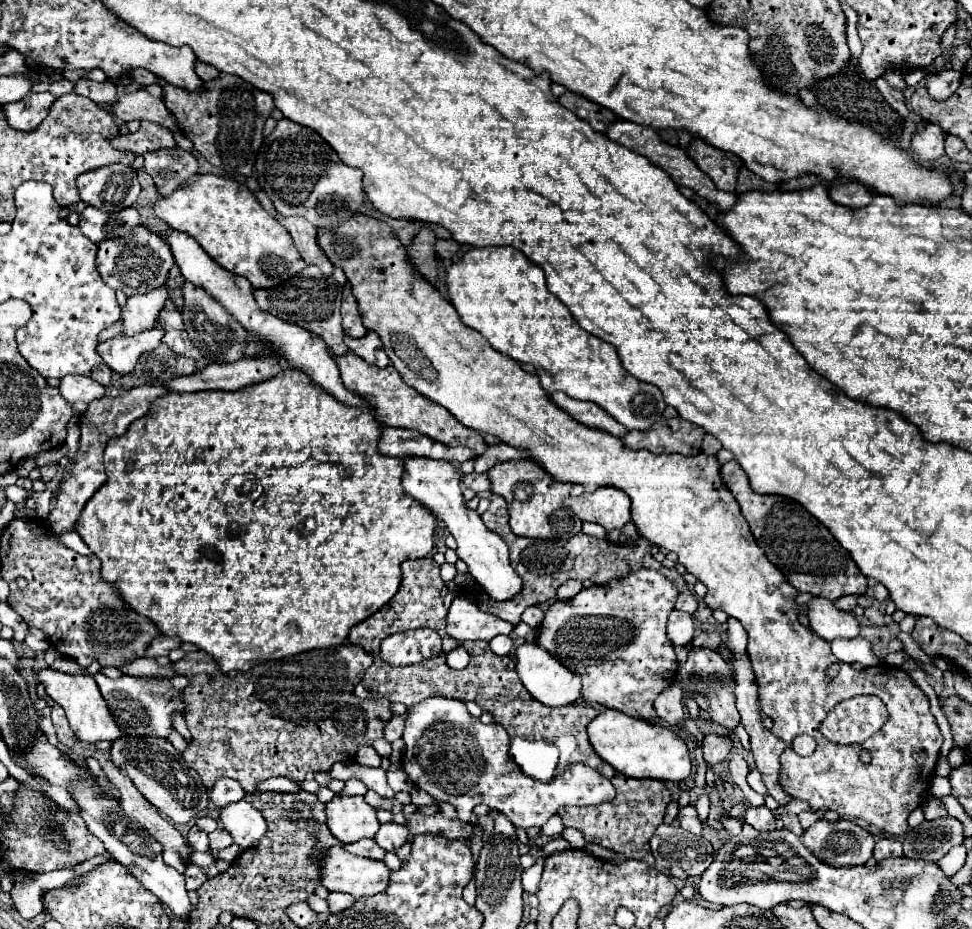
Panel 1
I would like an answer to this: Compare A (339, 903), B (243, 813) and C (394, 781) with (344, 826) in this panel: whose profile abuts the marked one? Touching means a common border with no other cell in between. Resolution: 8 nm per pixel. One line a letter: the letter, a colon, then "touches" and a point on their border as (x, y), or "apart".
A: apart
B: apart
C: apart

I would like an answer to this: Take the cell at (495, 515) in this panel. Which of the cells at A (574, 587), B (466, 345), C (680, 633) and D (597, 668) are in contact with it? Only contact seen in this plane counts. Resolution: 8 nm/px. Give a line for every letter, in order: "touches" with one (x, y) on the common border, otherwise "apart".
A: touches (565, 582)
B: touches (646, 538)
C: touches (683, 610)
D: touches (648, 568)

